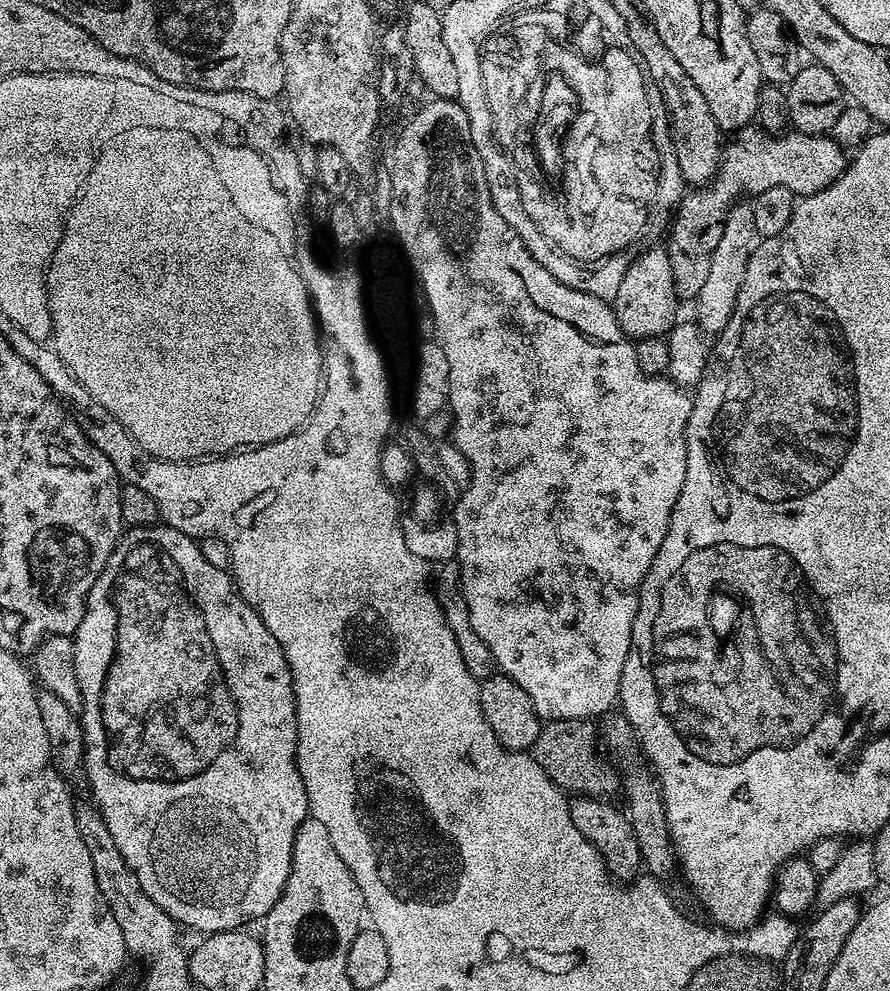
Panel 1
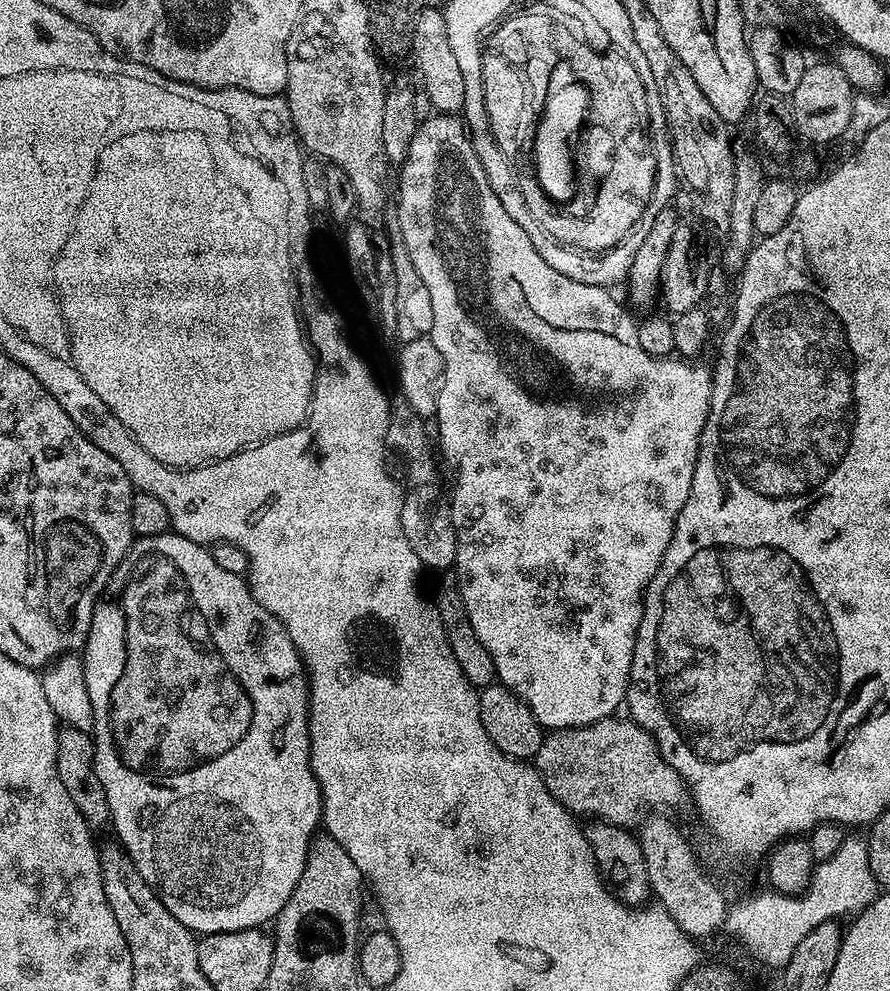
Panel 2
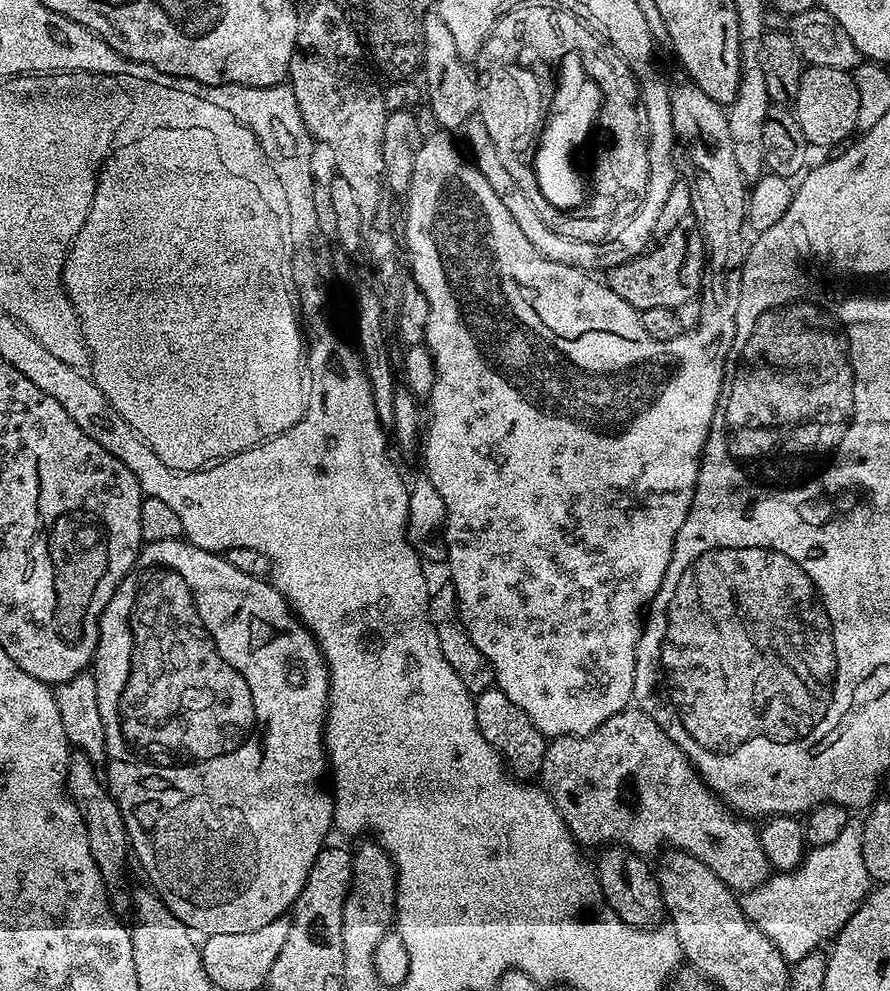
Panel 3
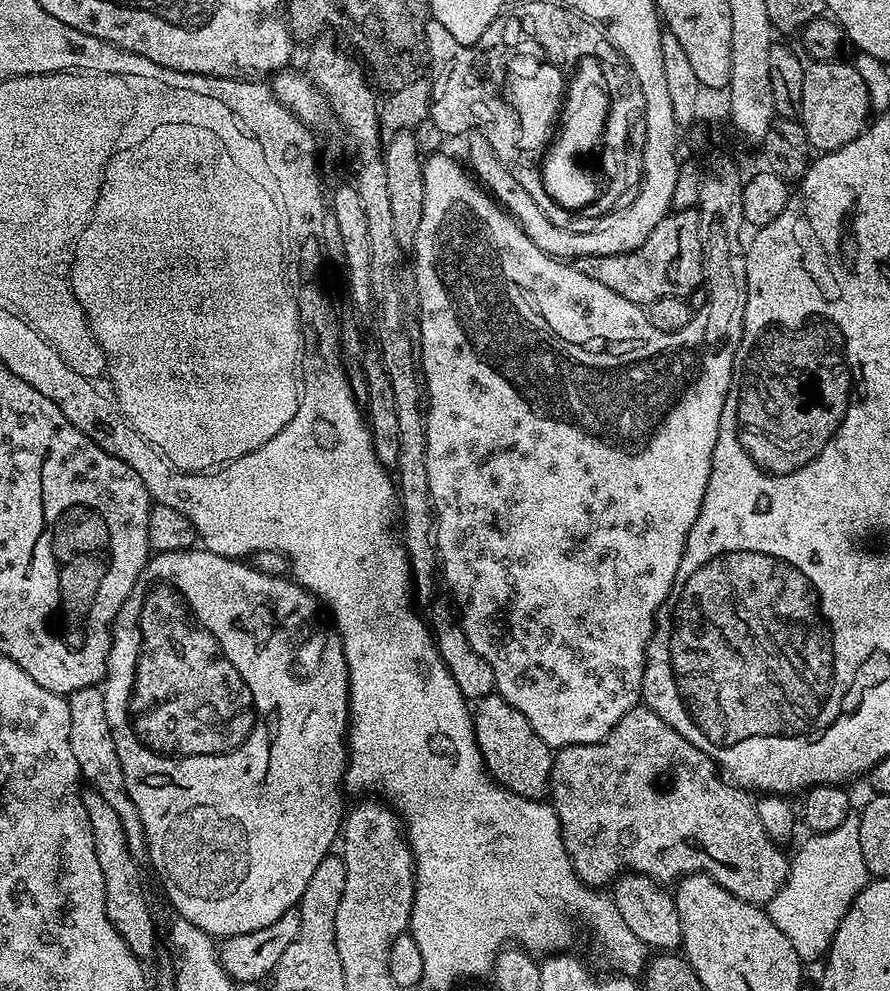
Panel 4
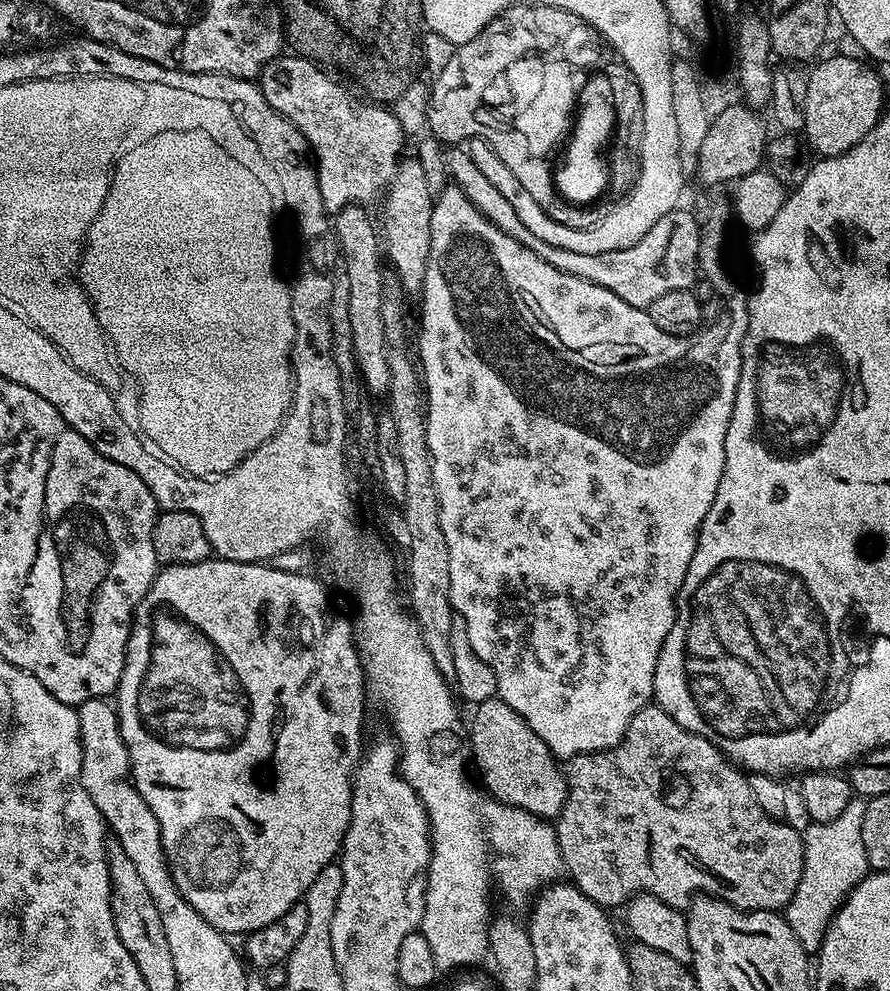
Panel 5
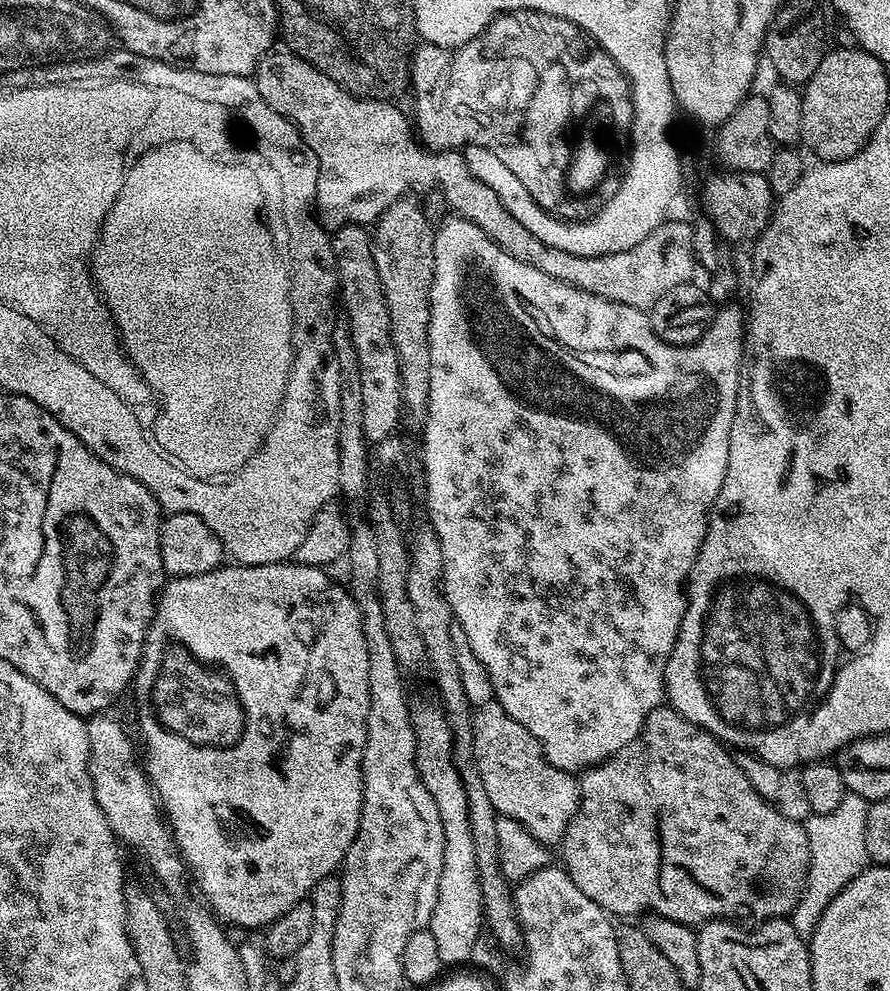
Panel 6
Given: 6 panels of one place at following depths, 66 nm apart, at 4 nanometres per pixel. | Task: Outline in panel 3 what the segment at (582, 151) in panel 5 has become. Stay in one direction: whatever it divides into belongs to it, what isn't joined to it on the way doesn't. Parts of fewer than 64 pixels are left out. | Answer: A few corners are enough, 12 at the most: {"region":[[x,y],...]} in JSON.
{"region":[[583,55],[559,57],[535,153],[545,201],[586,198],[576,154],[603,104]]}

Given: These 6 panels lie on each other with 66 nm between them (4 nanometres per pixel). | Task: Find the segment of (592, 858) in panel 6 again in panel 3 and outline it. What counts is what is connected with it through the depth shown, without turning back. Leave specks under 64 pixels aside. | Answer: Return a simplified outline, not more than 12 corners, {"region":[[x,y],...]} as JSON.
{"region":[[625,708],[549,739],[538,780],[585,849],[667,846],[737,894],[757,829]]}

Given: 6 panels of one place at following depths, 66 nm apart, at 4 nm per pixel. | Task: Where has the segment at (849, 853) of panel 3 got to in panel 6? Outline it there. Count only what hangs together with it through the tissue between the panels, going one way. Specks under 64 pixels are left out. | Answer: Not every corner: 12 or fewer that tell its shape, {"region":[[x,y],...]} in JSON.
{"region":[[848,792],[803,821],[812,857],[790,917],[811,937],[869,867],[866,798]]}

